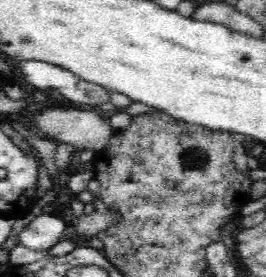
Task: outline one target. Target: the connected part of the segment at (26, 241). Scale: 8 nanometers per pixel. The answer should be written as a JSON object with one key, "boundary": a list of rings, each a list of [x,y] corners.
{"boundary":[[[44,213],[29,222],[18,234],[16,244],[30,250],[47,250],[56,246],[65,233],[68,223],[57,214]]]}

